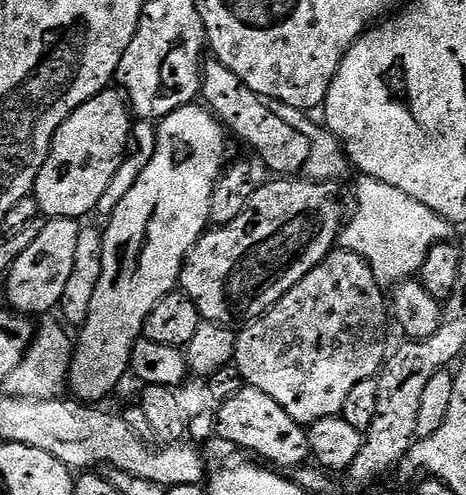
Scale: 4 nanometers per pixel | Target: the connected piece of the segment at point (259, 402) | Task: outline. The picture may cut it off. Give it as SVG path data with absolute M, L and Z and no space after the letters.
M245 385L241 393L233 393L233 397L222 400L218 407L219 411L214 412L214 434L220 435L225 442L232 443L235 447L244 447L245 450L260 455L255 457L279 469L298 469L311 459L307 427L293 421L293 417L289 417L289 413L285 413L285 409L281 409L273 397L269 397L269 393L261 393L261 389Z

